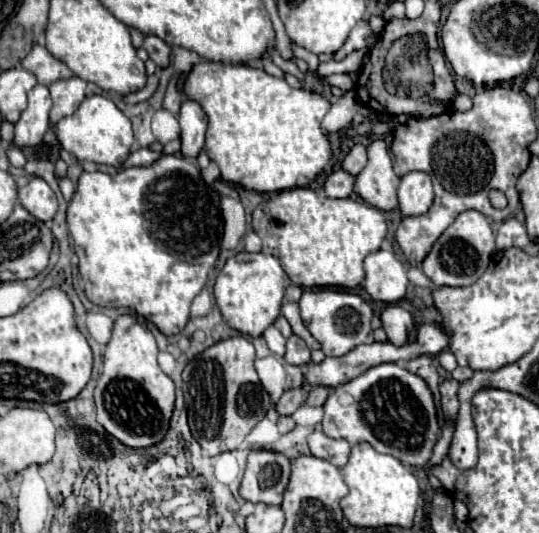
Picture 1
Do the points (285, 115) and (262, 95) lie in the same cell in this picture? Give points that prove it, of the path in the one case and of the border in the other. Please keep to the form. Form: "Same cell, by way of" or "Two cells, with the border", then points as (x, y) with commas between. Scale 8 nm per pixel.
Same cell, by way of (274, 105)

